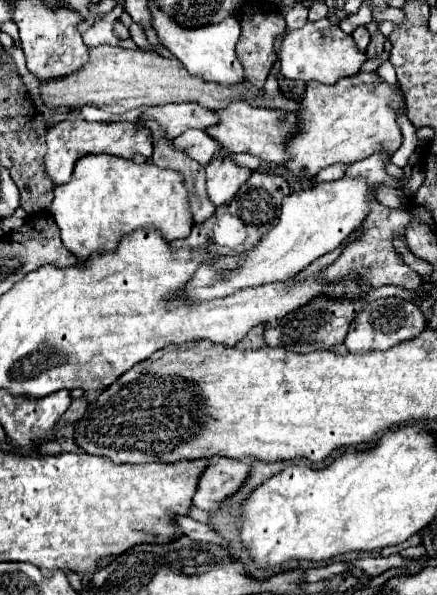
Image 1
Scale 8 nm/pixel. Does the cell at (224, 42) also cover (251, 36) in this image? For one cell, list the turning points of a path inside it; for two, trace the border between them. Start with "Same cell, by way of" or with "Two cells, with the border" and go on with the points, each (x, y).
Two cells, with the border (236, 16), (241, 25), (241, 35), (236, 43), (235, 52), (240, 63), (244, 66), (246, 83)

